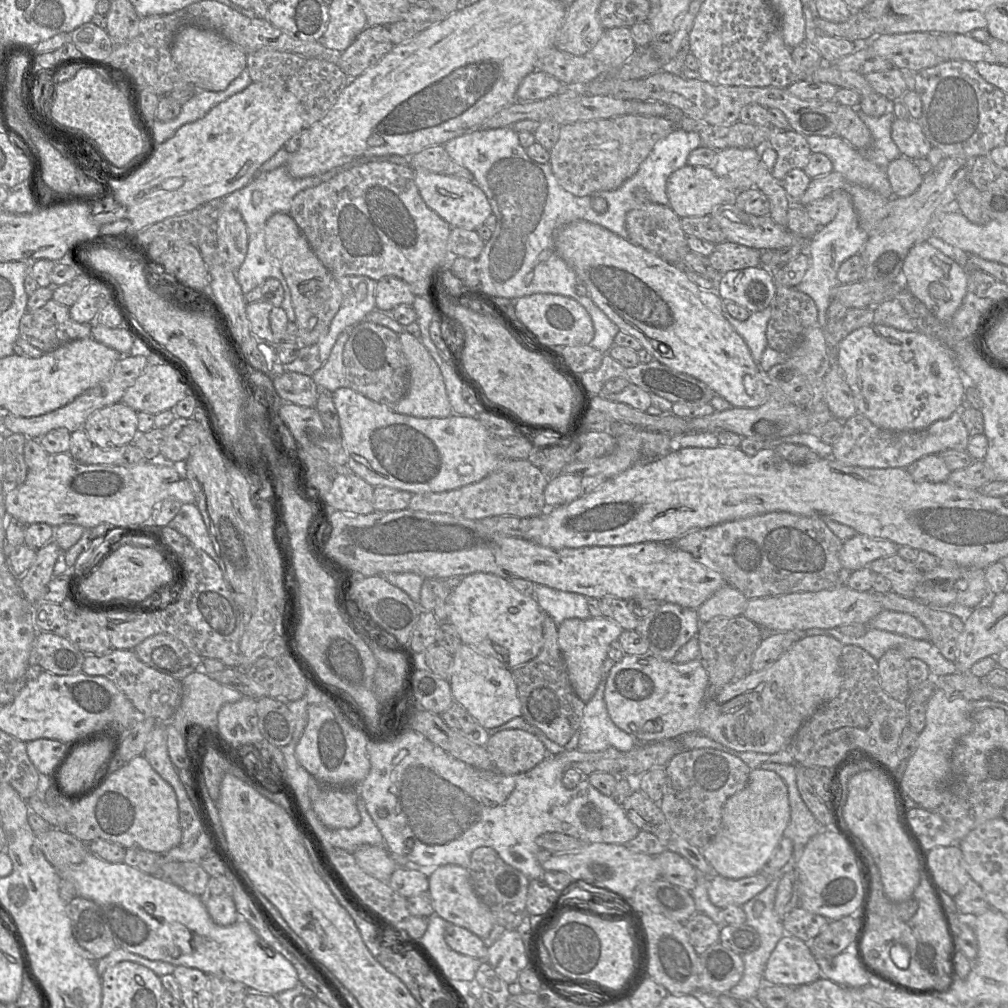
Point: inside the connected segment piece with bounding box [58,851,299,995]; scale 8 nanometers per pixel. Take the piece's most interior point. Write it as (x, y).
(145, 915)

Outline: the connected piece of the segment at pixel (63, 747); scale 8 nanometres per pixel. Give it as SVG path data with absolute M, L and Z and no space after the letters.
M37 739L26 742L26 752L37 771L48 775L67 750L67 745L60 740Z

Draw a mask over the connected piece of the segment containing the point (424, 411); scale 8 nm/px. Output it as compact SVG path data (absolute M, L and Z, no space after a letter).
M403 332L399 335L399 339L409 365L409 387L397 405L396 411L418 418L445 418L453 414L440 368L420 338Z

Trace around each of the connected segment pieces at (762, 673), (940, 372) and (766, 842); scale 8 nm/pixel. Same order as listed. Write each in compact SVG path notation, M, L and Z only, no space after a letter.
M830 635L803 636L794 645L792 645L781 657L779 657L772 665L760 670L759 672L750 672L746 677L739 680L732 680L723 686L714 698L707 697L707 686L709 684L708 673L702 665L700 658L687 663L676 663L673 660L662 660L652 654L627 655L616 662L611 668L605 686L604 699L608 714L614 724L621 730L631 735L636 745L644 745L652 742L678 738L688 733L700 733L722 745L736 751L746 752L752 751L763 754L776 754L784 749L788 749L791 741L795 737L803 723L807 721L819 706L835 698L842 685L842 668L841 668L841 651L843 644Z
M872 323L848 333L838 344L836 362L854 394L857 412L864 415L876 426L887 430L918 431L929 427L938 420L949 418L961 404L966 387L973 385L964 379L964 374L959 370L952 352L938 340L918 330L903 331L883 324Z
M752 769L746 786L732 795L722 809L718 833L701 851L715 874L741 879L758 874L769 861L790 822L788 788L775 772Z

